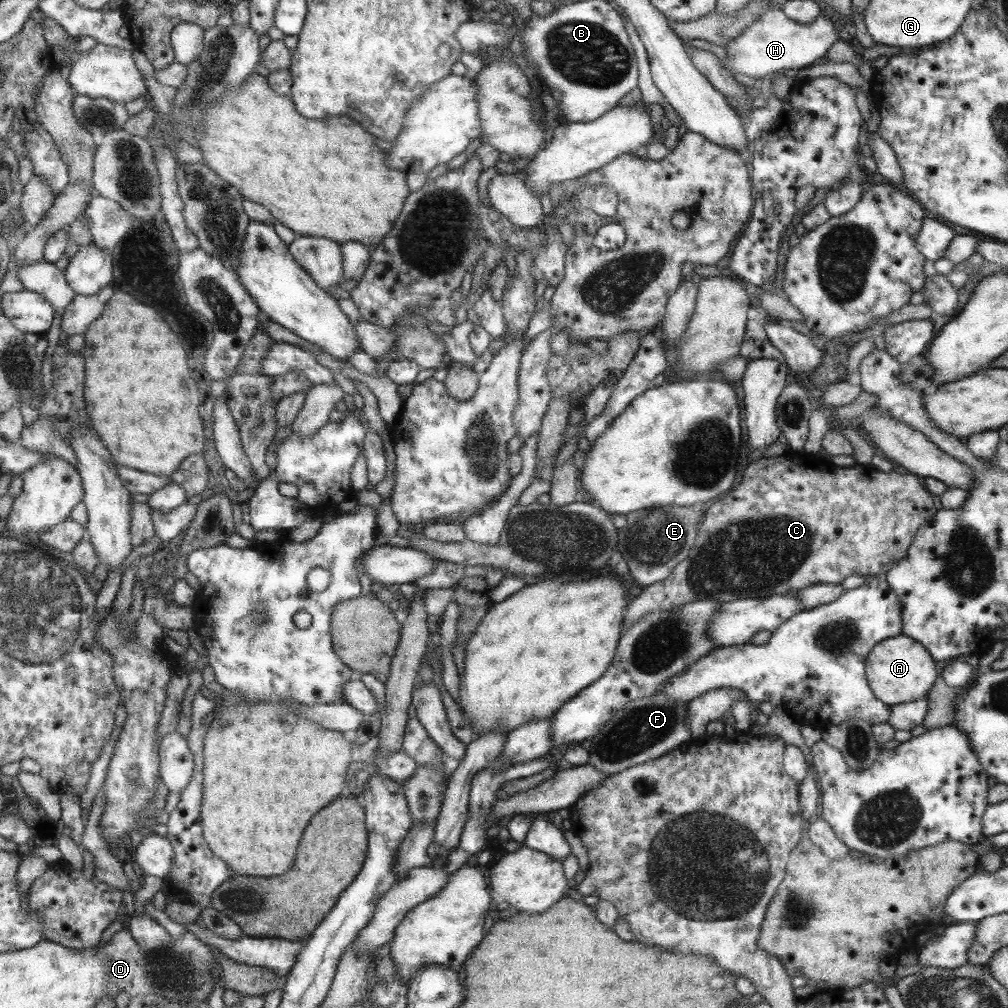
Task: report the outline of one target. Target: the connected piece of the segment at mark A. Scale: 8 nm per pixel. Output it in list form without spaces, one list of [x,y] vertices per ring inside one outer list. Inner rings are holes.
[[[901,634],[878,643],[865,659],[864,676],[877,700],[892,707],[919,700],[935,682],[935,661],[920,642]]]

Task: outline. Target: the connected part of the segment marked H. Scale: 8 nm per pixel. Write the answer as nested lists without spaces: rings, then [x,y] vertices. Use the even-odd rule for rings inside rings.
[[[772,8],[758,16],[740,36],[723,47],[726,58],[719,60],[719,64],[729,74],[740,73],[753,79],[771,76],[775,72],[798,72],[823,57],[840,38],[842,34],[833,18],[821,15],[811,24],[797,24],[797,21],[789,20],[783,11]]]

